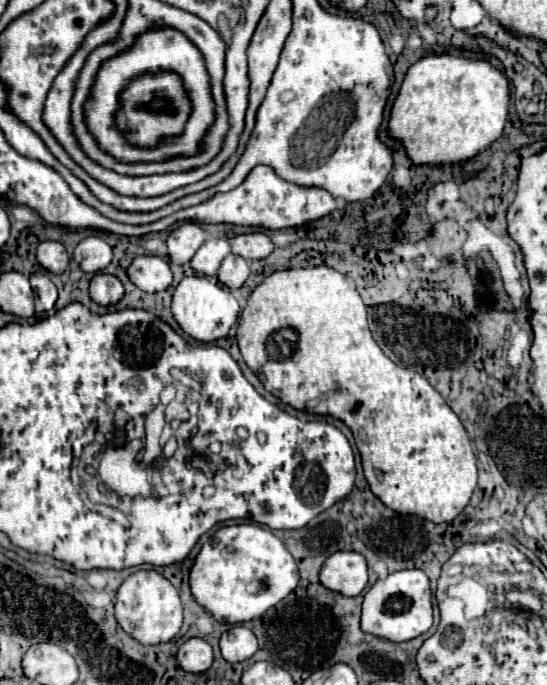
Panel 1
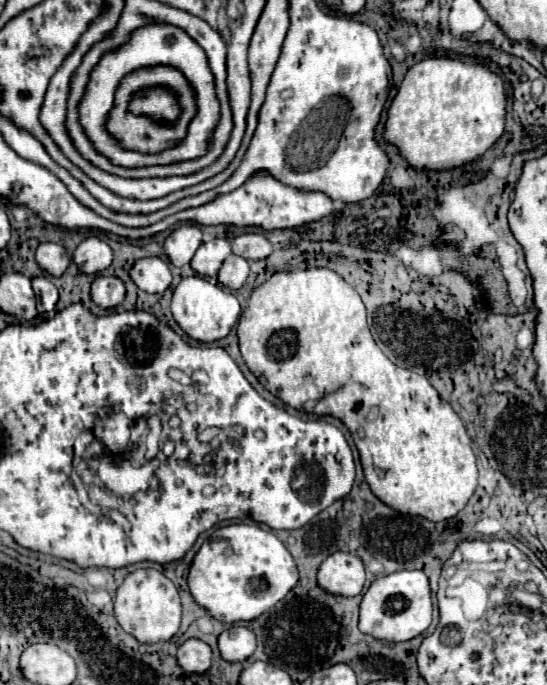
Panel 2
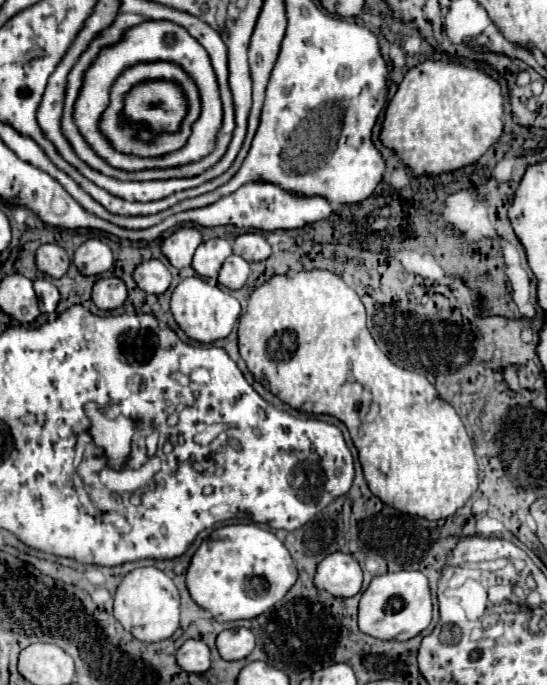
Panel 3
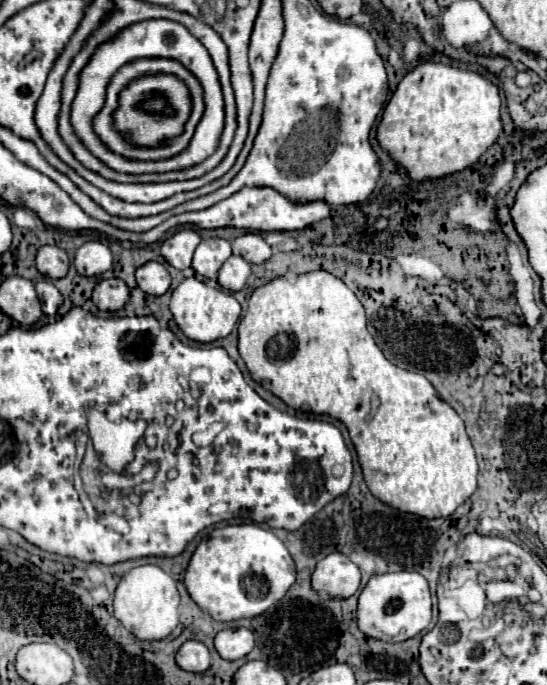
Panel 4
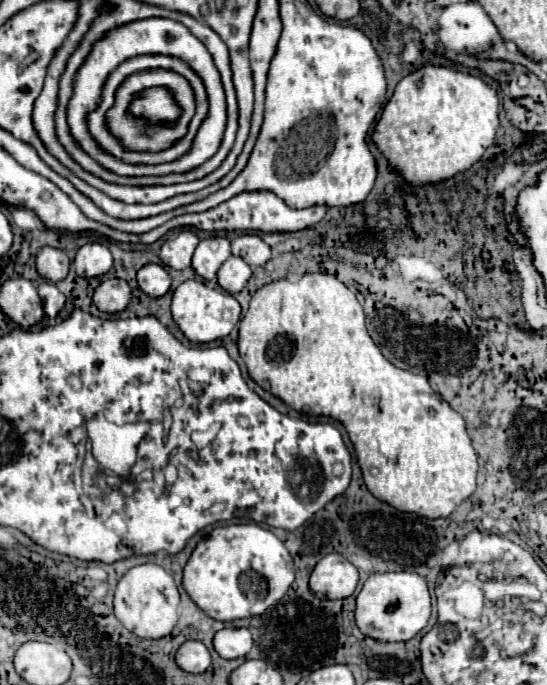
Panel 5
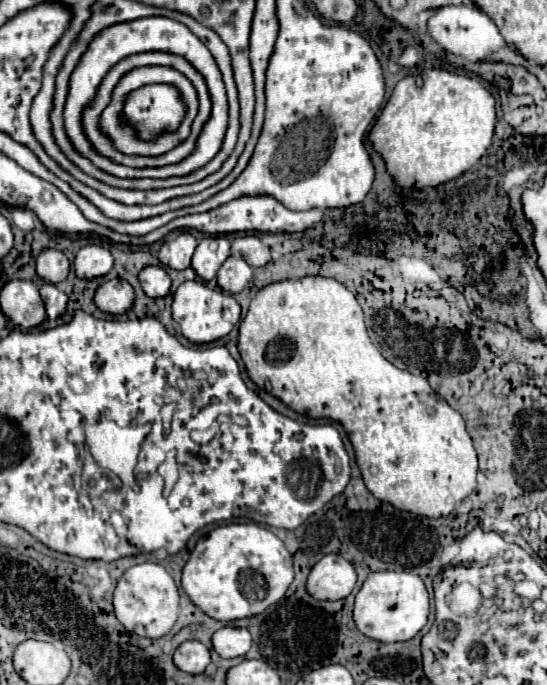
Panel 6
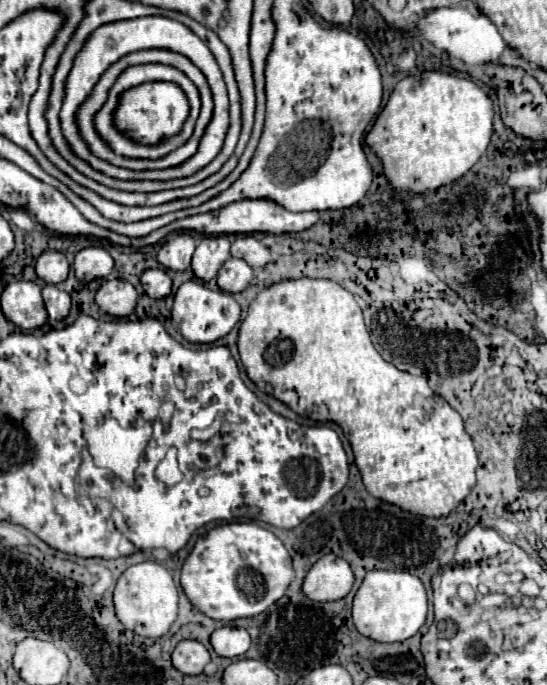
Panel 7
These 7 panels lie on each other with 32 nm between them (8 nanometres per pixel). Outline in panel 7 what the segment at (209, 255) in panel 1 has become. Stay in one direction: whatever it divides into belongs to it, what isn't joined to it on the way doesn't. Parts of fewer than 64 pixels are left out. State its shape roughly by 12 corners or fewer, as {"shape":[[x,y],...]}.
{"shape":[[206,236],[192,256],[196,278],[210,282],[230,258],[226,236]]}

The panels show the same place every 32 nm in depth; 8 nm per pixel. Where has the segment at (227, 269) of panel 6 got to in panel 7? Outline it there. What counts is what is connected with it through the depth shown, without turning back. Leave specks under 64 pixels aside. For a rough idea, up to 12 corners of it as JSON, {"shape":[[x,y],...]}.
{"shape":[[230,258],[218,272],[224,292],[242,292],[252,268]]}

